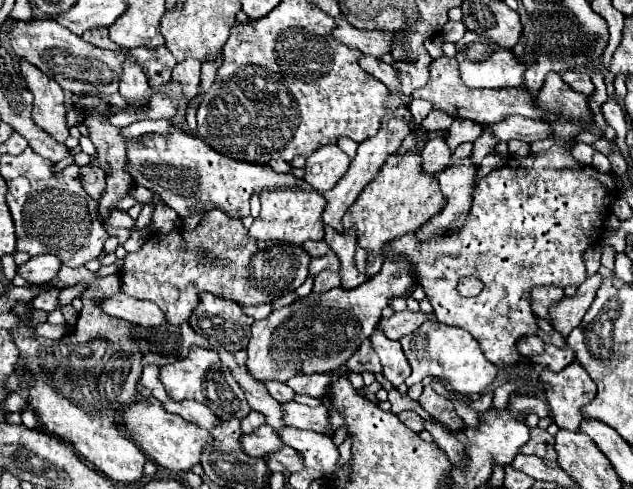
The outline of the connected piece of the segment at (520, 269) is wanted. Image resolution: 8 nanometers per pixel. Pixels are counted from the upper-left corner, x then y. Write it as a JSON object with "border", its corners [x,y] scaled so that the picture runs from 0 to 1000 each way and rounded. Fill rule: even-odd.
{"border":[[[867,149],[848,194],[848,215],[877,231],[889,231],[889,247],[870,252],[874,276],[867,284],[839,292],[836,321],[807,321],[804,337],[779,346],[773,358],[754,370],[747,395],[747,423],[728,468],[712,472],[700,485],[684,485],[681,493],[659,493],[656,476],[646,476],[643,485],[630,485],[630,493],[611,501],[611,530],[640,530],[652,542],[652,562],[659,579],[668,587],[678,620],[684,624],[687,652],[694,661],[719,665],[741,677],[760,706],[766,730],[791,759],[798,759],[807,779],[826,771],[826,742],[820,742],[823,726],[817,718],[817,697],[829,685],[845,685],[852,677],[852,669],[845,665],[848,648],[842,644],[836,624],[839,587],[915,587],[927,571],[921,517],[949,485],[965,399],[972,399],[975,387],[975,366],[968,358],[956,358],[937,342],[915,337],[902,321],[902,305],[896,301],[899,288],[924,264],[921,243],[934,235],[927,219],[930,202],[934,198],[924,198],[921,190],[899,182],[886,166],[883,149]],[[735,562],[763,575],[763,595],[754,607],[735,611],[722,599],[722,579]]]}

